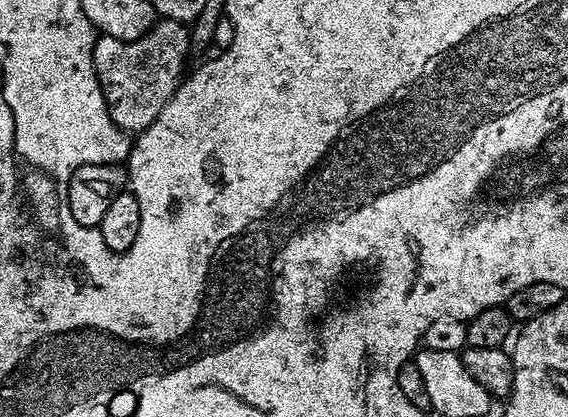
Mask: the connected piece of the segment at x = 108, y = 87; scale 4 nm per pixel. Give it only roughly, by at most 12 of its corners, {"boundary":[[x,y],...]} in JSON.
{"boundary":[[155,20],[135,41],[99,36],[111,119],[147,129],[183,80],[192,33]]}

